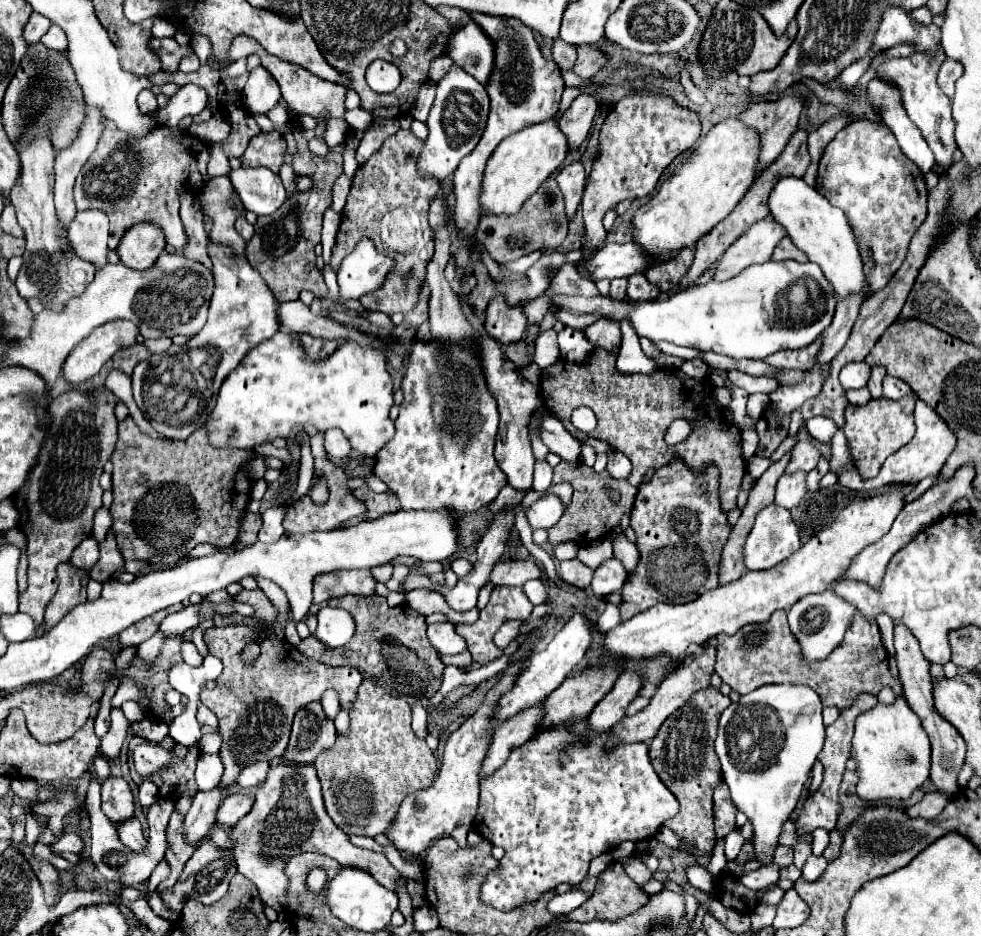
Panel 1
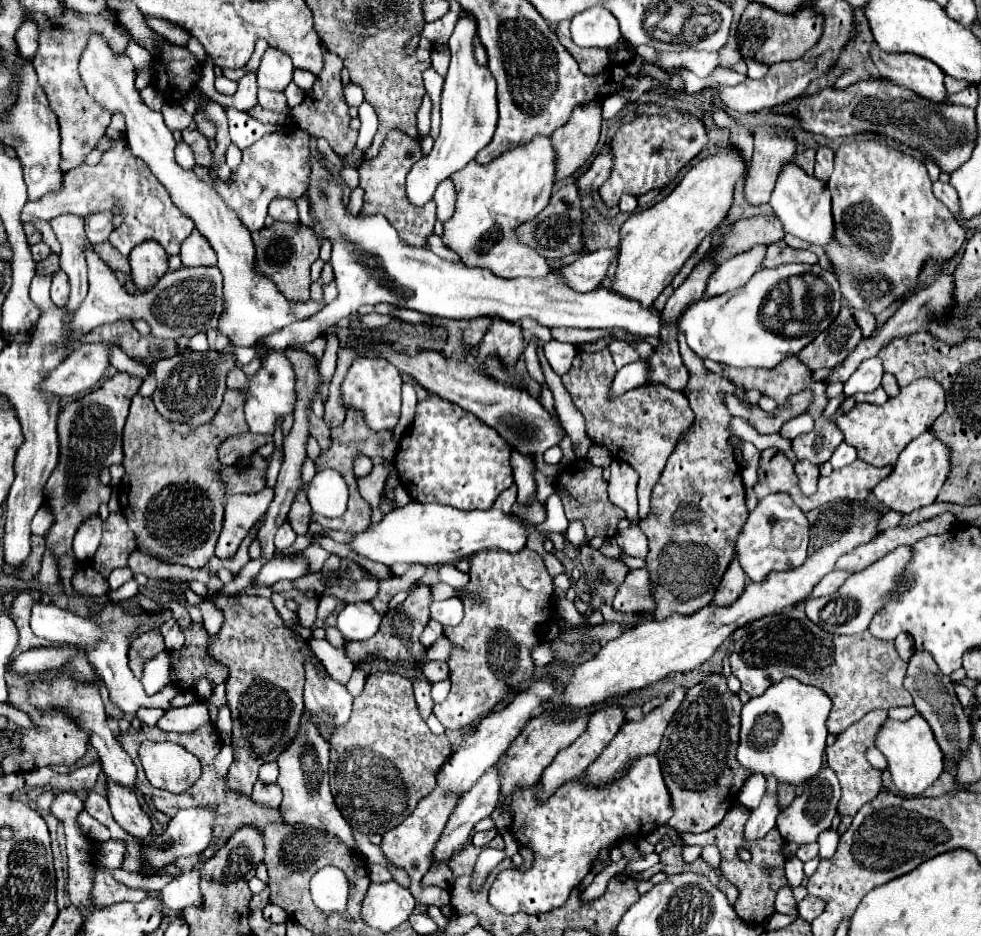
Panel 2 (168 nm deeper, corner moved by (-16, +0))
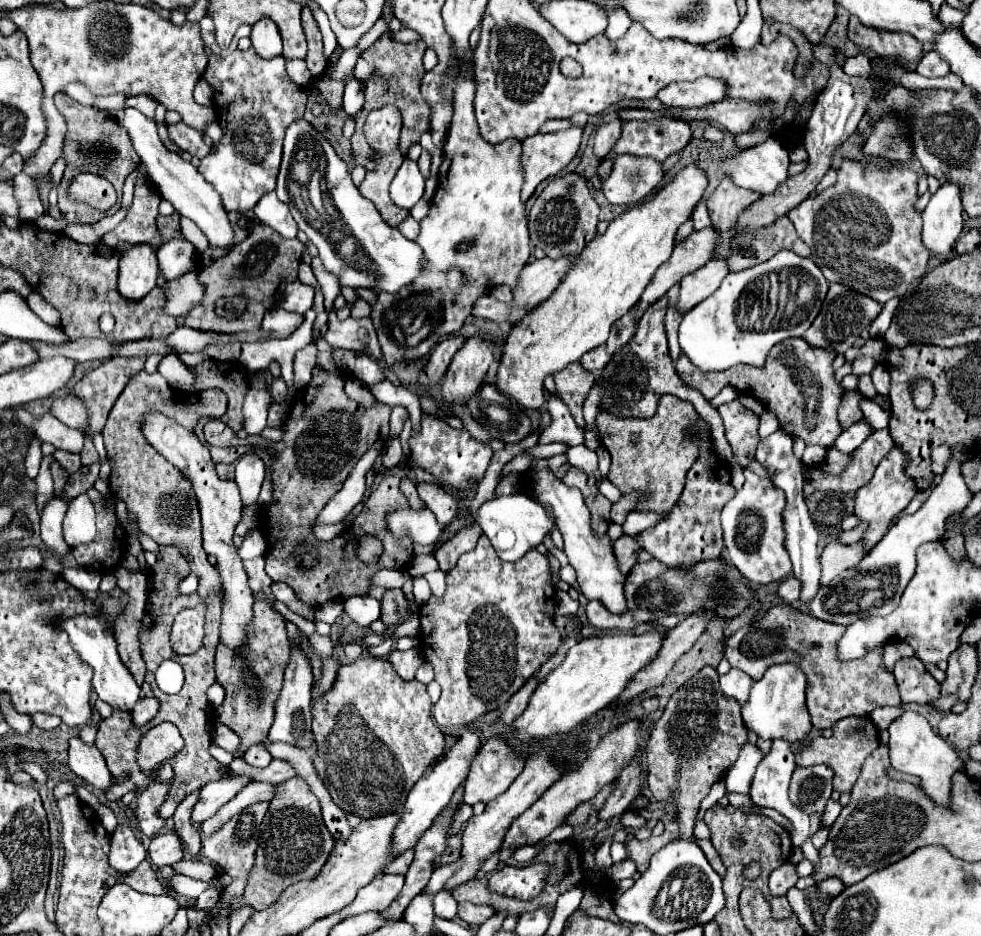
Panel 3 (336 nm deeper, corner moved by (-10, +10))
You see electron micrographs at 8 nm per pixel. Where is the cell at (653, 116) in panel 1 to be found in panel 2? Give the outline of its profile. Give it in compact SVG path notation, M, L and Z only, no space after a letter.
M674 110L666 116L638 116L636 120L626 122L618 128L610 142L614 164L610 178L598 190L600 198L608 208L614 208L624 194L632 194L638 198L642 194L648 194L650 190L666 188L676 178L678 170L684 168L706 144L706 126L698 116L690 112Z

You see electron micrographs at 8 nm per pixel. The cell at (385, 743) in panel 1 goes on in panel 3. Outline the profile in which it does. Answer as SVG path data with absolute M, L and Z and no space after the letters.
M364 656L338 670L334 686L312 702L312 734L318 744L314 766L332 800L346 812L360 818L374 818L402 810L406 794L428 766L444 754L444 734L430 714L432 702L426 686L402 680L386 658Z

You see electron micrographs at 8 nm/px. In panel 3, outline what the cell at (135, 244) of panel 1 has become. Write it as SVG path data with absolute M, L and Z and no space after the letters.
M136 244L120 258L118 292L126 300L142 300L158 280L156 254L148 244Z

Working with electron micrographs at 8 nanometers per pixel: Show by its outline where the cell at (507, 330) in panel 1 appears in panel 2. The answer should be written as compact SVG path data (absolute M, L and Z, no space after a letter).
M494 320L480 342L478 360L498 354L504 360L504 364L512 368L520 358L520 354L524 352L524 348L526 348L526 338L520 324L508 324L508 320Z

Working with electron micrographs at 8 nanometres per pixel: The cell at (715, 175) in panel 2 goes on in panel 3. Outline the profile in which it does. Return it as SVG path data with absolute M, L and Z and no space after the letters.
M686 166L652 200L614 218L608 230L582 250L582 256L578 256L554 294L514 324L500 356L494 382L498 392L522 408L540 408L544 404L544 378L604 344L610 326L638 302L658 266L670 258L674 234L692 216L704 188L706 174L696 166Z

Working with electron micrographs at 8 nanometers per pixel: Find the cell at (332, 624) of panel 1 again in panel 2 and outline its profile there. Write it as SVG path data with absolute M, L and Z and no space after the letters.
M368 602L346 604L336 618L336 628L346 640L368 640L376 634L382 616Z

